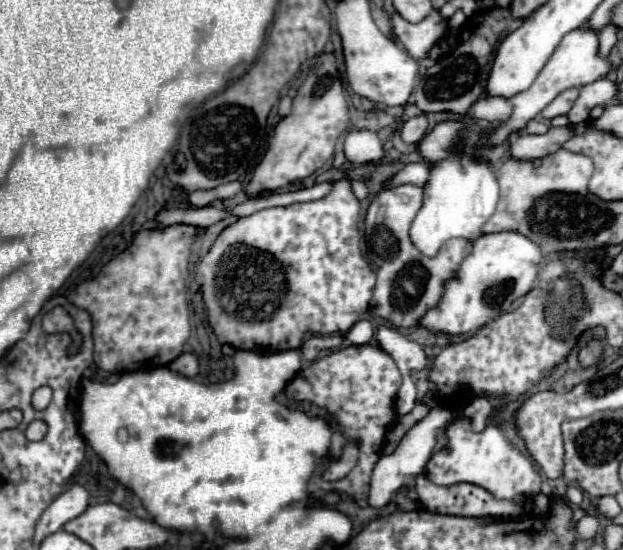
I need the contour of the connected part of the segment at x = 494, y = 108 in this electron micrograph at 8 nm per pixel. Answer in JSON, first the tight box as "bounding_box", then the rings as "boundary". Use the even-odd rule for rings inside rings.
{"bounding_box":[472,97,510,123],"boundary":[[[482,97],[476,107],[472,107],[472,117],[474,119],[486,119],[490,123],[496,123],[496,121],[502,121],[502,119],[508,119],[510,117],[510,105],[506,105],[506,99],[504,97]]]}

